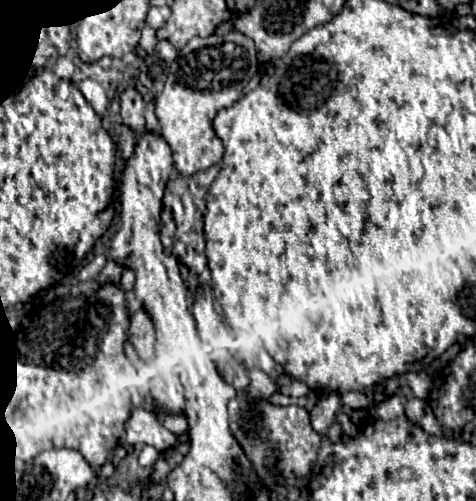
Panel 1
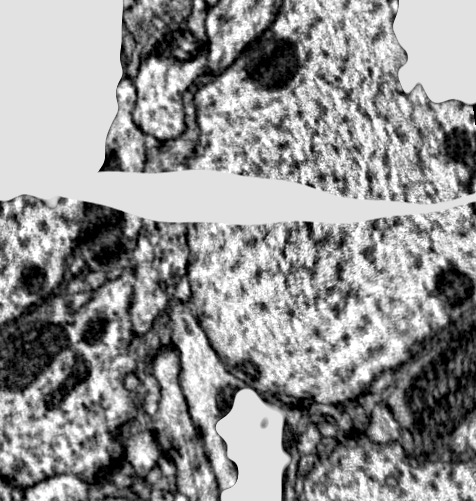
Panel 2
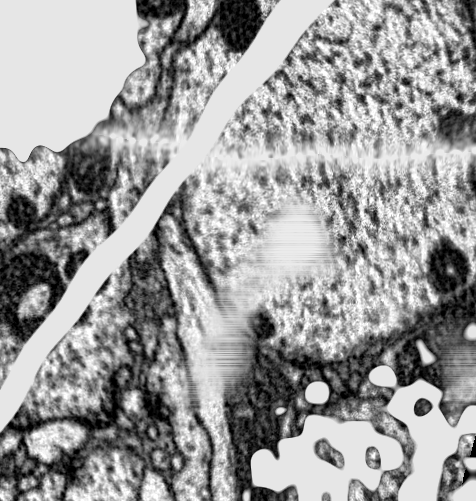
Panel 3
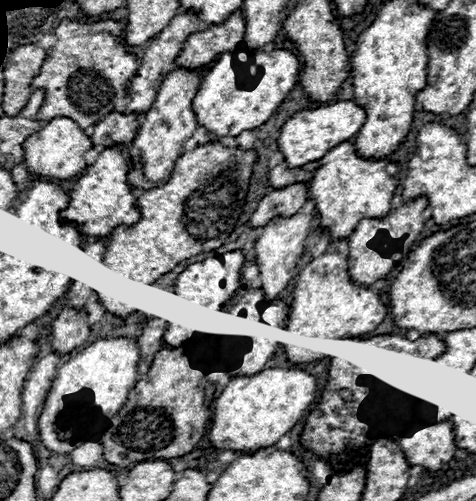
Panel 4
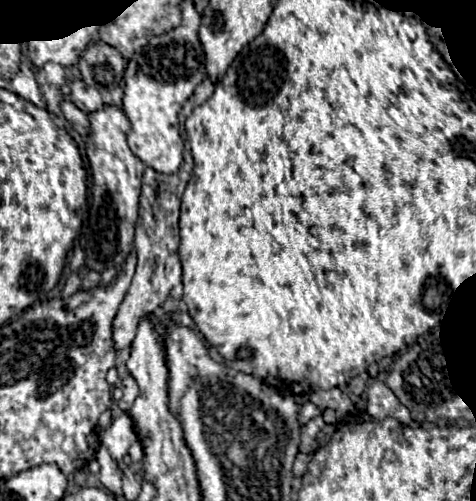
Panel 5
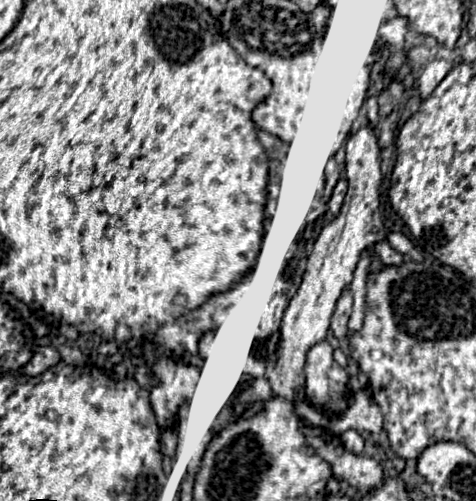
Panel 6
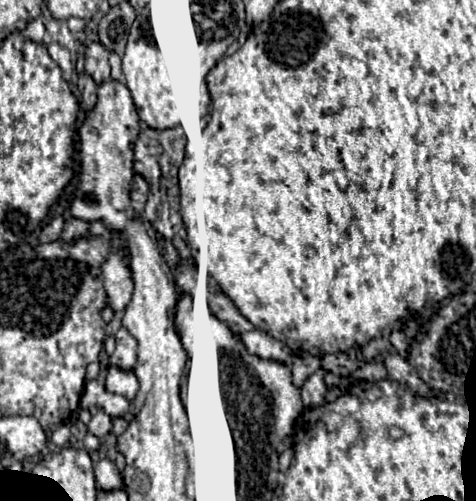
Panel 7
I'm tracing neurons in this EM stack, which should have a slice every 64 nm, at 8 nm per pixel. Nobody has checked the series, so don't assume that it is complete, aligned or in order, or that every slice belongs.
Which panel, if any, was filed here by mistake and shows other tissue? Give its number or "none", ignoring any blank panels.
4

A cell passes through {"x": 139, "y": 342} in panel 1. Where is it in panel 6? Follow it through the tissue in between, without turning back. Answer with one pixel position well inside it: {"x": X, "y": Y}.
{"x": 341, "y": 315}

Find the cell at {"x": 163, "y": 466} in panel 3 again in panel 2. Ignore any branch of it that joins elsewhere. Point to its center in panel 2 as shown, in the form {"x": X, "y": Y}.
{"x": 161, "y": 500}

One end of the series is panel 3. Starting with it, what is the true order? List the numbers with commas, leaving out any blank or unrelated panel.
3, 2, 5, 7, 1, 6

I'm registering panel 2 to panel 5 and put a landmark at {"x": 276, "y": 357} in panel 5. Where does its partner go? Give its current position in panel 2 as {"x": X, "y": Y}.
{"x": 274, "y": 374}

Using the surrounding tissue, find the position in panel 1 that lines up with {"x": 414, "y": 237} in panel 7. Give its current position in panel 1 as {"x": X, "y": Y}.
{"x": 431, "y": 277}

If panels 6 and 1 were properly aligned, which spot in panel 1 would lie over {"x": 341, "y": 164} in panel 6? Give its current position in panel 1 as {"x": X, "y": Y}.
{"x": 170, "y": 186}

